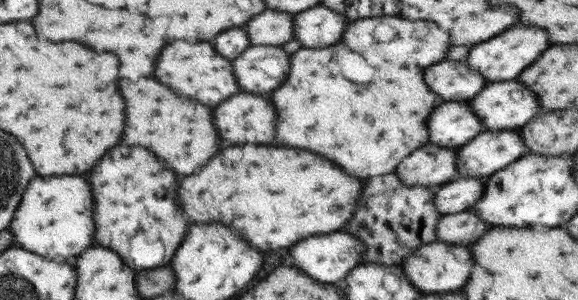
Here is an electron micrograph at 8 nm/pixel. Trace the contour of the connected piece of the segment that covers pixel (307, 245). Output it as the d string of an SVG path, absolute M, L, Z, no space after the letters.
M337 230L331 233L308 236L301 242L296 242L289 253L291 260L293 260L291 262L293 267L301 269L309 277L313 277L319 282L338 284L347 276L347 272L351 272L351 270L362 265L365 245L358 235Z

